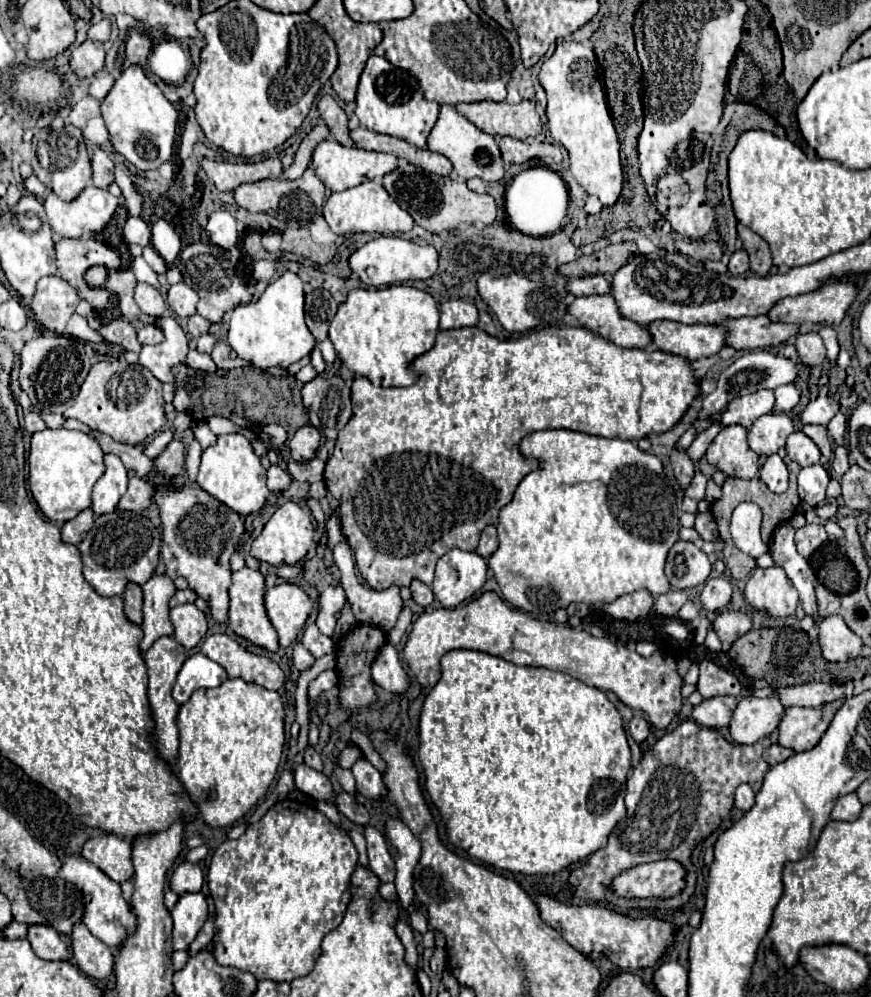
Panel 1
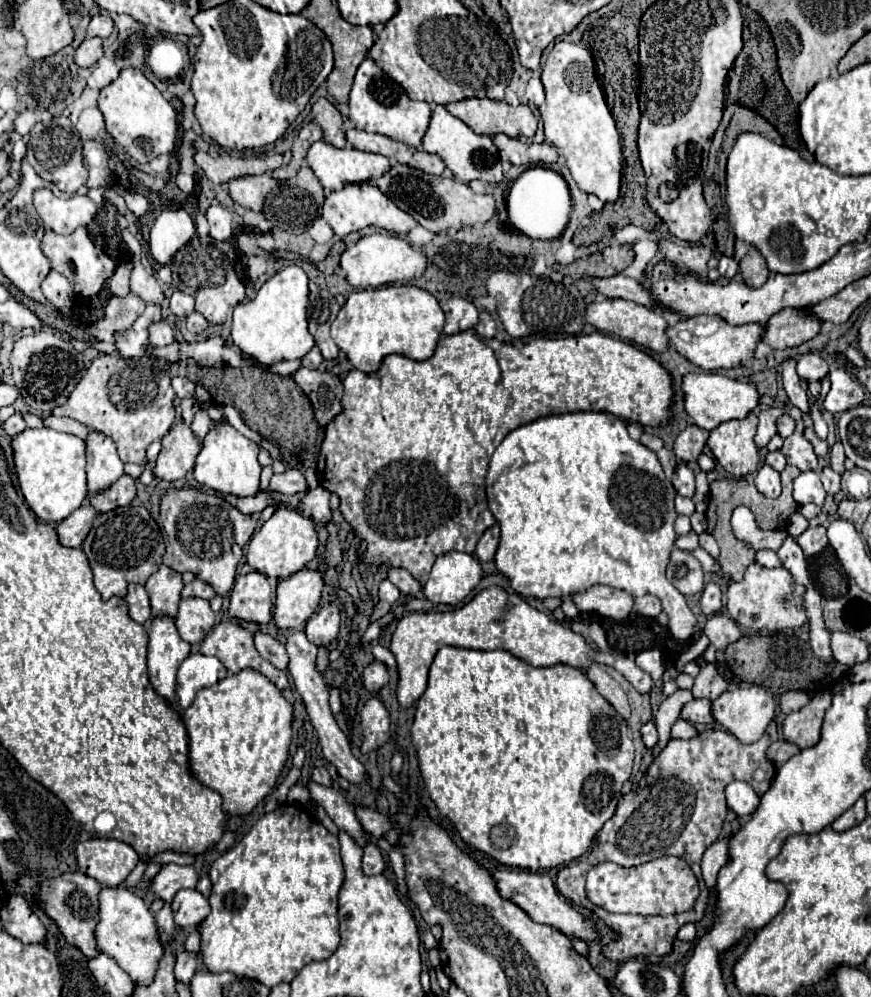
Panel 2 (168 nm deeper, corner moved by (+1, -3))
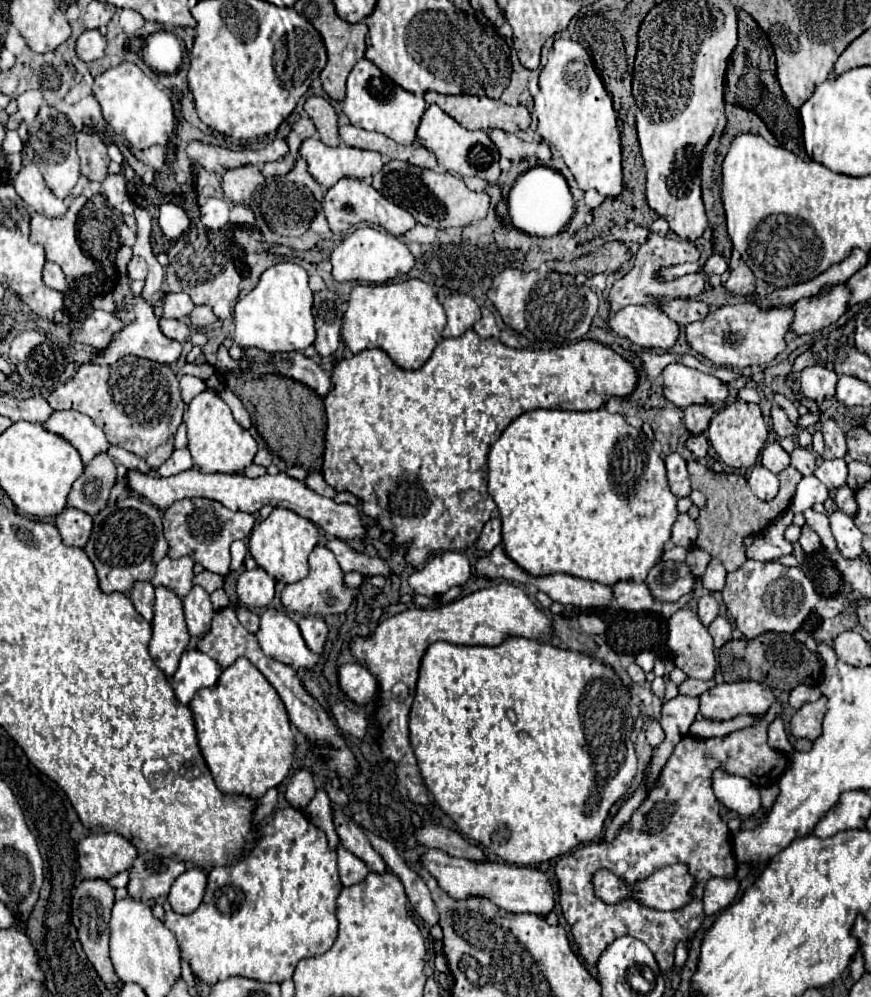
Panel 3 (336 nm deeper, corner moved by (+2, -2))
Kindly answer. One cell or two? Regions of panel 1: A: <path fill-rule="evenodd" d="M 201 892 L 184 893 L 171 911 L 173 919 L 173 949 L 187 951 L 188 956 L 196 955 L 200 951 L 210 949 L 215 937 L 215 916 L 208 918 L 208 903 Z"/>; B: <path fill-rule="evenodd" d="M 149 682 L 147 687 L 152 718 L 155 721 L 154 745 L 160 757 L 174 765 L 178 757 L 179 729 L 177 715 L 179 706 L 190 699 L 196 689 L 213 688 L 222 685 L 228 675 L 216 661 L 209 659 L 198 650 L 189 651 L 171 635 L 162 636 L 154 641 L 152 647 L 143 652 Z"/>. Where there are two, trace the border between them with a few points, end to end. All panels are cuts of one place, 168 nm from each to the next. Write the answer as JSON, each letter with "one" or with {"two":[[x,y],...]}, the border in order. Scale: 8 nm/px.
{"A":{"two":[[207,920],[195,934],[187,950]]},"B":{"two":[[190,651],[177,672],[171,691],[172,698],[179,705]]}}

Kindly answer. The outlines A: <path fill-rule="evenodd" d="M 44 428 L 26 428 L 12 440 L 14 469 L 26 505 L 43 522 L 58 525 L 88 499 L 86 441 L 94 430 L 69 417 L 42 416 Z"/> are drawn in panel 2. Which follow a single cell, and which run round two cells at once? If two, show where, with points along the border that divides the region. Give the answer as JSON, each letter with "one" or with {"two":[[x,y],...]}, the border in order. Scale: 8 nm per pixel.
{"A":{"two":[[45,427],[72,433],[85,441]]}}

